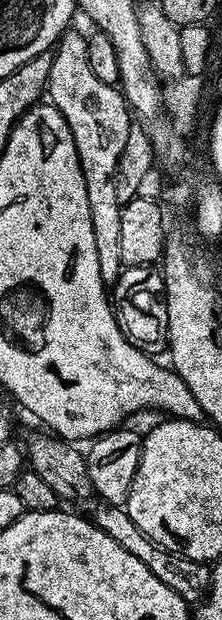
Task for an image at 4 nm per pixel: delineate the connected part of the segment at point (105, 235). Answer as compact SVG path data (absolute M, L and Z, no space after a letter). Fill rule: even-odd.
M69 30L60 37L51 55L52 66L46 96L62 114L62 118L66 118L70 134L74 134L78 162L82 178L86 182L86 202L90 202L90 226L94 226L94 246L98 246L98 270L105 285L112 286L124 268L119 239L122 205L116 185L118 158L122 158L126 138L130 138L134 116L124 99L123 91L117 85L102 82L102 78L94 75L87 46L88 36L85 33Z

